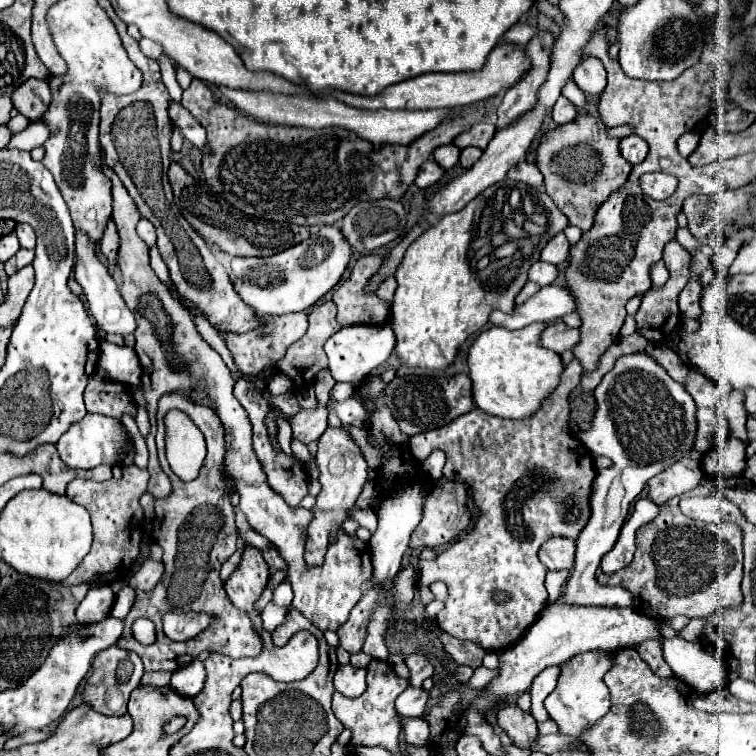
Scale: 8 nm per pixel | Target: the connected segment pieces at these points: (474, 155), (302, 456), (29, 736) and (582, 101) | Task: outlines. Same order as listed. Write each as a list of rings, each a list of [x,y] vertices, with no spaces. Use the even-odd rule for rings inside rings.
[[[465,148],[465,150],[461,150],[461,158],[459,158],[459,164],[463,166],[463,168],[471,168],[479,158],[481,158],[481,150],[479,148]]]
[[[292,438],[291,449],[295,458],[306,465],[313,459],[308,450],[308,447],[297,439]]]
[[[31,730],[31,732],[23,734],[21,738],[13,738],[5,748],[9,750],[9,748],[21,746],[21,744],[35,744],[35,742],[43,742],[43,740],[47,740],[51,734],[53,734],[51,730]]]
[[[569,80],[569,84],[565,84],[565,88],[563,88],[563,96],[565,96],[573,106],[577,106],[579,110],[585,110],[585,106],[587,106],[587,98],[585,98],[585,94],[577,88],[577,84],[575,84],[573,80]]]

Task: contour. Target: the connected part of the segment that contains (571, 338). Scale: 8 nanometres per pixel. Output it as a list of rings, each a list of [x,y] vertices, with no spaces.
[[[563,322],[547,324],[547,328],[539,336],[541,346],[547,350],[553,350],[557,354],[571,350],[577,344],[577,340],[579,340],[579,330],[567,328]]]

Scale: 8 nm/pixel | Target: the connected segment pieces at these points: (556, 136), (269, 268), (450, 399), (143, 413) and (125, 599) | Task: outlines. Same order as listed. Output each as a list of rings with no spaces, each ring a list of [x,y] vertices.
[[[579,114],[573,124],[557,126],[543,134],[535,148],[535,164],[545,178],[545,190],[557,204],[557,208],[569,218],[571,224],[583,232],[591,228],[597,208],[627,180],[631,164],[621,156],[619,138],[607,134],[607,126],[599,116]]]
[[[323,226],[317,236],[291,246],[269,258],[233,258],[231,270],[235,274],[235,290],[241,300],[257,314],[283,316],[311,308],[323,294],[327,294],[343,276],[351,258],[351,248],[335,226]]]
[[[397,374],[383,390],[383,402],[397,418],[403,434],[413,436],[449,424],[451,420],[467,414],[475,404],[471,398],[471,380],[467,374],[455,376],[425,376],[425,374]]]
[[[137,406],[137,416],[135,416],[135,422],[137,422],[137,426],[139,426],[141,436],[145,438],[145,436],[149,434],[149,418],[147,418],[147,410],[145,410],[145,408]]]
[[[125,586],[125,588],[119,592],[119,596],[117,596],[117,600],[115,600],[115,604],[113,604],[113,608],[111,608],[109,614],[123,620],[123,618],[127,616],[127,612],[129,612],[131,604],[133,604],[133,588],[131,588],[131,586]]]

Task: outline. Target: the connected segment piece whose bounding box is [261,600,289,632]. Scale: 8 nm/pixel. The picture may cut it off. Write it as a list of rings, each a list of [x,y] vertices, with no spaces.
[[[269,600],[269,604],[263,608],[263,614],[261,614],[263,628],[273,632],[281,624],[281,620],[285,620],[285,612],[289,612],[289,606],[277,606],[273,600]]]

